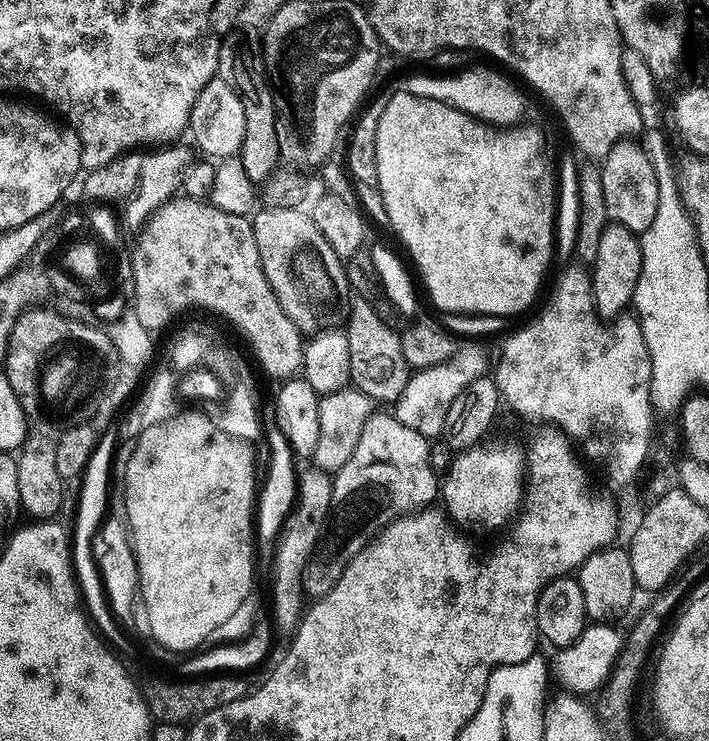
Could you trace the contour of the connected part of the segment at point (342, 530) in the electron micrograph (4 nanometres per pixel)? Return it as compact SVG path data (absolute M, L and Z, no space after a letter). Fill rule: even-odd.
M377 411L362 426L362 438L358 438L358 446L354 446L354 454L346 466L342 466L332 478L332 512L328 516L328 525L316 544L316 553L308 559L302 574L304 595L308 598L325 596L336 585L338 578L347 566L368 544L372 543L385 528L389 528L395 520L408 517L415 512L427 509L428 504L438 496L438 472L432 469L432 452L428 449L429 437L402 426L395 414L388 416Z

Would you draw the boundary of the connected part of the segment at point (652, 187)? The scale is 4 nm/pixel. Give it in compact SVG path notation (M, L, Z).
M634 143L617 144L603 159L599 169L609 221L629 228L631 232L643 234L650 222L654 222L654 214L658 211L658 180L654 178L654 166L647 151Z

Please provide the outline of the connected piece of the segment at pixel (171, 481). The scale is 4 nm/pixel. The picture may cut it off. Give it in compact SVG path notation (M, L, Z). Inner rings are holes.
M203 411L173 414L164 423L154 425L137 437L137 450L128 469L129 488L124 492L128 526L132 534L132 549L136 552L136 575L138 577L138 596L142 601L144 615L148 617L148 631L161 649L172 652L192 654L197 651L196 642L209 629L215 628L224 617L228 617L239 604L244 593L254 589L252 582L252 542L254 544L254 505L257 503L258 476L252 469L252 456L244 452L245 445L229 437L215 425Z

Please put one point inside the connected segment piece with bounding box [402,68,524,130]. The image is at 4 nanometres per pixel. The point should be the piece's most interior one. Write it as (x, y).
(486, 95)

